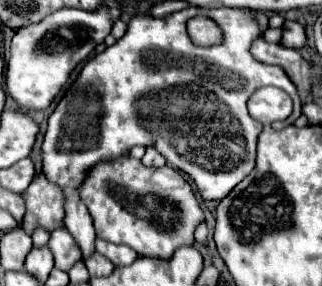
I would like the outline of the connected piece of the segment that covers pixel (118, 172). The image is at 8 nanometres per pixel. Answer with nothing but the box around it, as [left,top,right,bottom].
[79,154,205,258]

